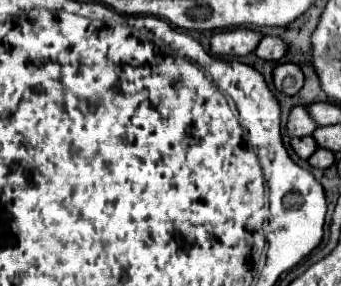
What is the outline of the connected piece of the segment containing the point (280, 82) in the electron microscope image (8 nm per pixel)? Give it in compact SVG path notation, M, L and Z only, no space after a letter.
M279 63L273 71L273 81L275 87L287 95L295 95L299 93L299 89L303 87L303 71L299 65L295 63Z

